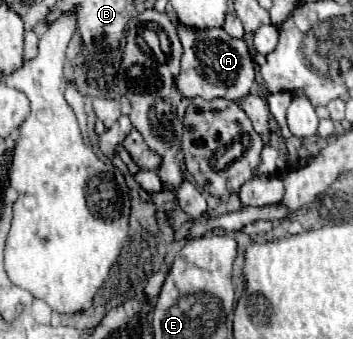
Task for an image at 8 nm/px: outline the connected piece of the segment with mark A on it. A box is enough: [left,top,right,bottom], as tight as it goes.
[177,23,255,99]

